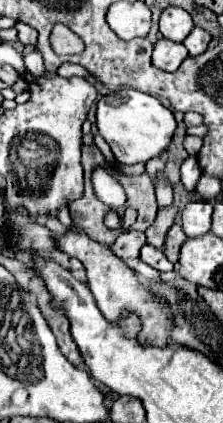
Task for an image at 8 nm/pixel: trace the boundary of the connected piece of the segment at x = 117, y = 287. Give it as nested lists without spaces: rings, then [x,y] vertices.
[[[68,229],[64,235],[56,237],[56,247],[58,247],[58,251],[66,253],[68,257],[76,257],[82,261],[86,275],[88,275],[90,291],[96,299],[96,305],[108,321],[118,321],[122,311],[136,311],[140,315],[140,321],[142,321],[142,331],[138,335],[140,341],[144,339],[150,345],[154,345],[154,343],[164,345],[170,339],[168,331],[170,331],[172,323],[168,319],[166,303],[162,303],[158,297],[154,297],[144,287],[144,283],[134,275],[134,271],[130,267],[126,267],[106,245],[90,239],[84,231]]]

